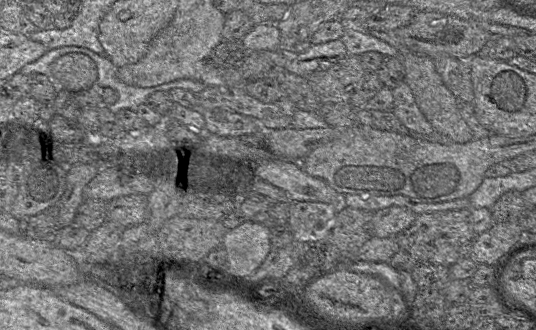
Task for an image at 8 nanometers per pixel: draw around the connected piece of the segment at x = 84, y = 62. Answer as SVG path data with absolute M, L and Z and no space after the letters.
M74 52L57 58L51 72L56 85L71 93L96 87L97 67L85 54Z

